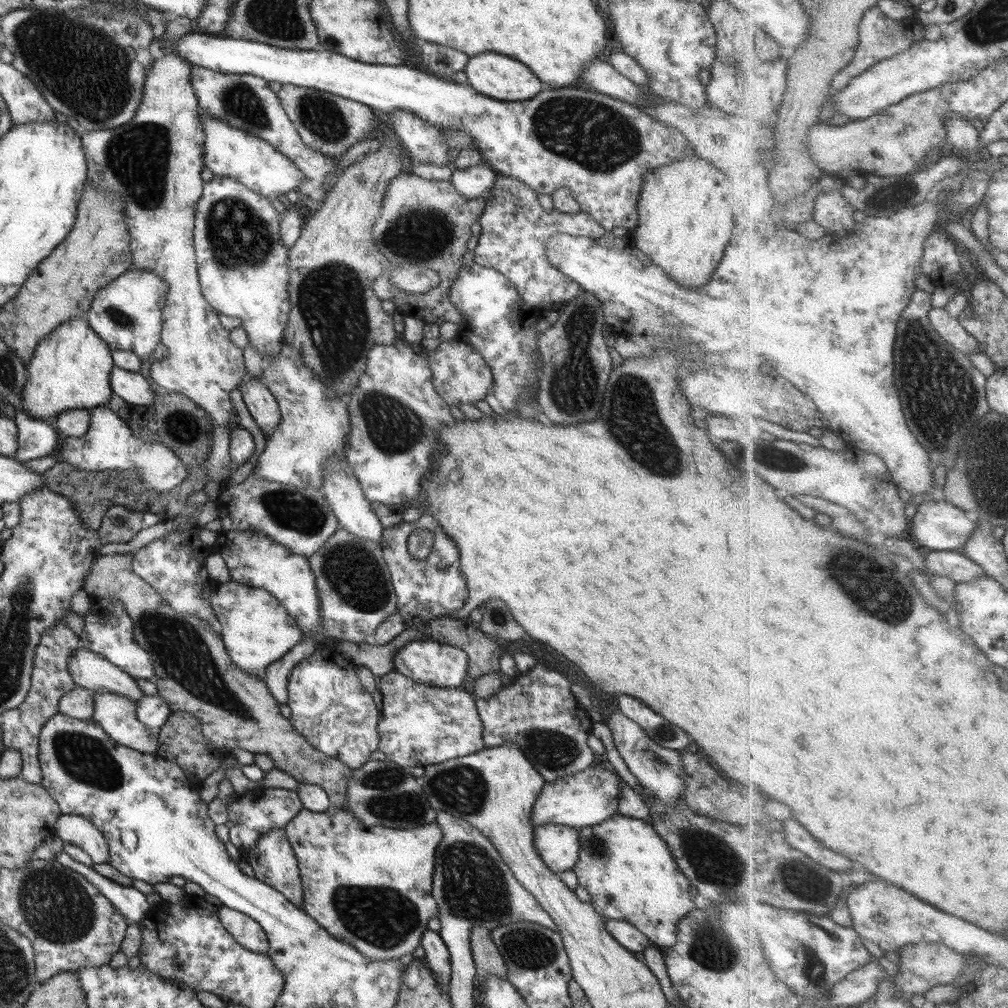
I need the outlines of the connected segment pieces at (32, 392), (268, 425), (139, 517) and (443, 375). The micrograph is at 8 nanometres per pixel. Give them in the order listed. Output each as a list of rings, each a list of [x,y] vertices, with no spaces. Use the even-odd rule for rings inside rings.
[[[87,319],[62,322],[50,335],[42,338],[26,364],[28,375],[19,410],[34,419],[48,420],[66,410],[91,410],[107,405],[113,393],[109,380],[115,365],[112,359],[112,350],[90,328]]]
[[[251,376],[250,380],[240,383],[239,387],[243,400],[260,430],[274,430],[282,419],[274,394],[268,390],[260,378]]]
[[[112,505],[104,514],[99,534],[99,544],[130,542],[144,528],[144,513],[122,505]]]
[[[456,338],[441,342],[434,353],[429,352],[428,367],[432,371],[434,389],[448,403],[448,406],[460,406],[461,402],[474,404],[477,400],[484,400],[493,385],[491,368],[486,364],[482,354],[478,353],[471,345]]]

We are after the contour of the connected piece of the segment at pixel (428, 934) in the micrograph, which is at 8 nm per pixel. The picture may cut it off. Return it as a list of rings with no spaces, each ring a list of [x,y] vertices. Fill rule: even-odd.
[[[431,929],[422,934],[420,946],[425,950],[424,964],[430,968],[436,978],[436,984],[442,992],[449,992],[451,963],[445,942],[438,932]]]

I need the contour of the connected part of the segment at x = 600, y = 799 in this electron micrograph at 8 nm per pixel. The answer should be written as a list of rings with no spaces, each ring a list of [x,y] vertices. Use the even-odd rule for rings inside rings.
[[[594,766],[574,774],[557,778],[552,782],[546,781],[534,802],[532,808],[533,824],[564,825],[579,830],[595,826],[619,815],[618,794],[620,794],[622,778],[618,773],[606,766]]]

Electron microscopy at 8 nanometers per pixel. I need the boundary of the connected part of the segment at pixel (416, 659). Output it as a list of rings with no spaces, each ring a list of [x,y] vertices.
[[[415,638],[394,654],[394,671],[411,678],[414,682],[438,688],[463,688],[468,676],[466,651],[433,641],[431,638]]]

